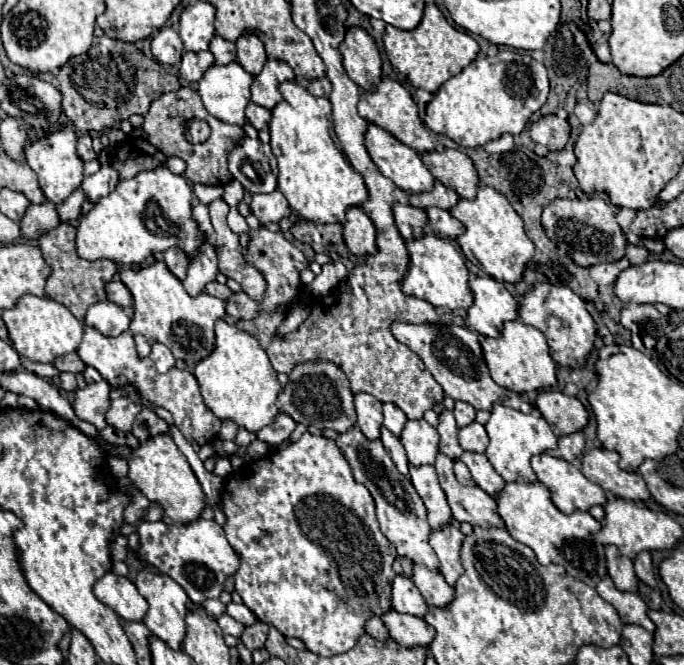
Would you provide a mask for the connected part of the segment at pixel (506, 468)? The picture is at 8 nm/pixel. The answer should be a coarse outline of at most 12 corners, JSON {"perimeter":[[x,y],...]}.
{"perimeter":[[493,404],[485,456],[505,482],[533,482],[557,446],[541,416]]}

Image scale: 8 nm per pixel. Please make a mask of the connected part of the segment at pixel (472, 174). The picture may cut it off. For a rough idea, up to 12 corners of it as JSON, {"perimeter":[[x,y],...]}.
{"perimeter":[[455,148],[421,152],[435,180],[475,198],[479,178]]}

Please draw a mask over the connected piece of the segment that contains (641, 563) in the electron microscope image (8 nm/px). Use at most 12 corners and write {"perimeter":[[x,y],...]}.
{"perimeter":[[639,552],[633,560],[641,582],[657,588],[651,554]]}

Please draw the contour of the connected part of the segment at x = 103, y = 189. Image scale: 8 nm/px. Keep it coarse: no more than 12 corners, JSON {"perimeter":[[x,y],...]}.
{"perimeter":[[111,164],[85,176],[81,188],[91,202],[111,194],[119,172]]}

